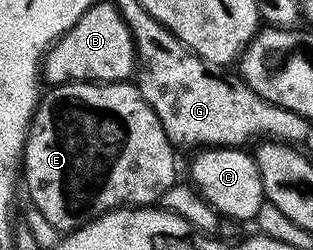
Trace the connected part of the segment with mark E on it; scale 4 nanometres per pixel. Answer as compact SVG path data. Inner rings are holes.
M129 81L71 82L50 86L46 91L33 111L25 137L23 187L29 190L28 202L37 207L57 231L75 231L119 207L148 207L160 201L163 193L174 190L178 152L136 85Z

